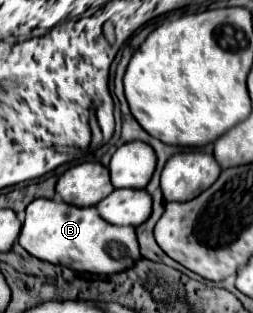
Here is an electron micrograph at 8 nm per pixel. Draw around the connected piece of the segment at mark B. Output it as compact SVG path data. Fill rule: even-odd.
M37 198L25 208L19 244L39 260L91 274L117 274L129 270L141 258L135 228L107 224L93 206L77 208L47 198Z

